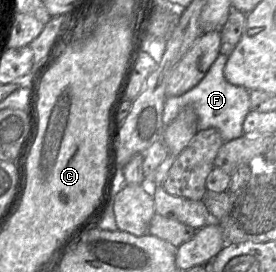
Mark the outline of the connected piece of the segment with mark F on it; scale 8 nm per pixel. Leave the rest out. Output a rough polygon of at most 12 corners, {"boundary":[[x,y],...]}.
{"boundary":[[220,53],[191,90],[167,97],[167,126],[186,106],[224,142],[244,135],[249,90],[224,75]]}

